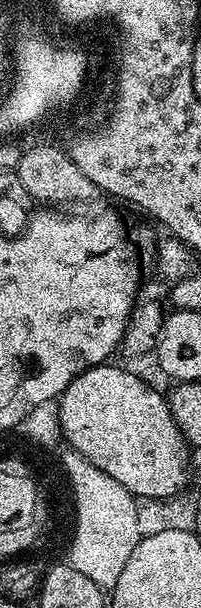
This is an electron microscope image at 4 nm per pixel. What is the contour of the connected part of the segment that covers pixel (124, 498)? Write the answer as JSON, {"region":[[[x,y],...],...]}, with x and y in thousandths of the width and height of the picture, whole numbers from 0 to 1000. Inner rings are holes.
{"region":[[[358,766],[353,788],[388,808],[393,878],[383,903],[333,913],[338,926],[507,969],[552,970],[572,957],[592,957],[592,944],[612,944],[652,905],[672,905],[711,880],[701,872],[682,873],[687,824],[488,770],[468,776],[423,776],[423,766]]]}

